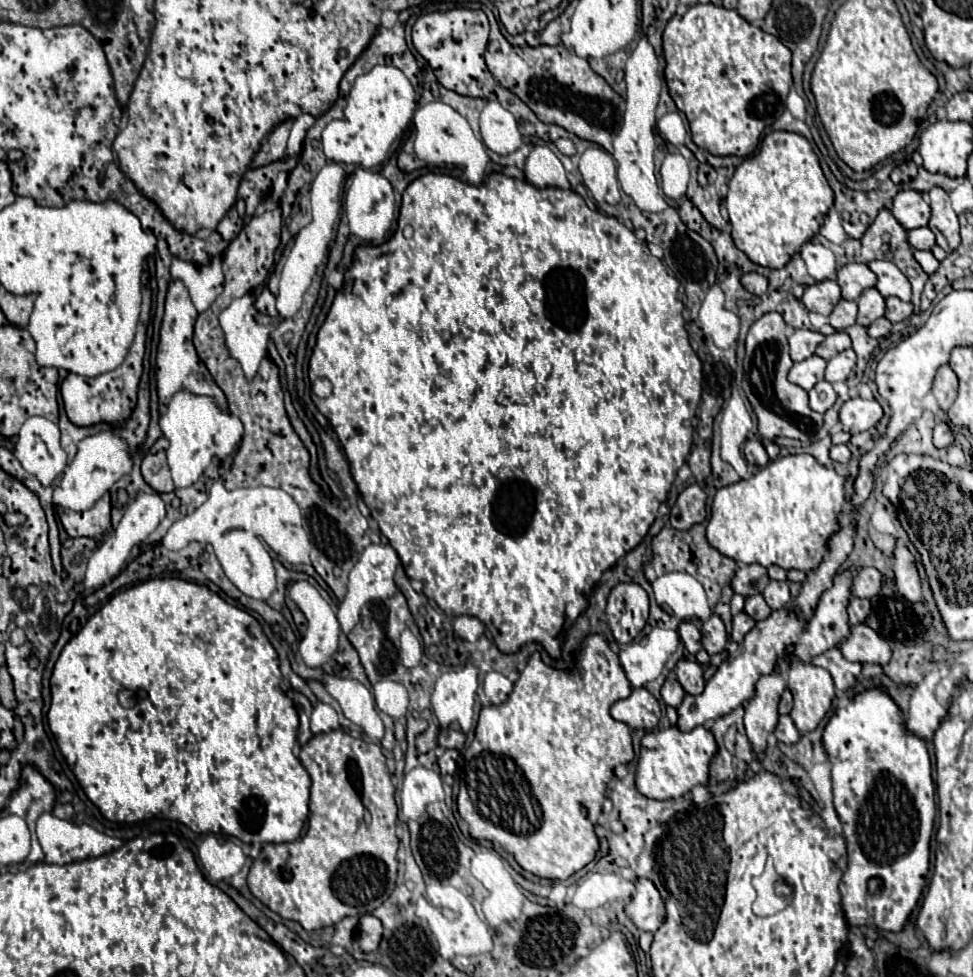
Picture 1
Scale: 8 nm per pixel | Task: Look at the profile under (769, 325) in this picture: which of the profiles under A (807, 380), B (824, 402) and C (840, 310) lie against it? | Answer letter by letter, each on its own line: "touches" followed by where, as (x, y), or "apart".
A: touches (793, 382)
B: touches (810, 406)
C: apart

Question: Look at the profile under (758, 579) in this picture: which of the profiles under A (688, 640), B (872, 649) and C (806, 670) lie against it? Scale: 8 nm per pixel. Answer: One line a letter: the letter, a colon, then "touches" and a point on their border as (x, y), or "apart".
A: apart
B: apart
C: apart

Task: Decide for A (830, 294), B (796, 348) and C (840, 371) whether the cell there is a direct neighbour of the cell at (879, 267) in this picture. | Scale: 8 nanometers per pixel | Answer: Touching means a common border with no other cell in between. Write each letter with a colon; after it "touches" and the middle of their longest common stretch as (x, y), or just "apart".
A: apart
B: apart
C: apart

